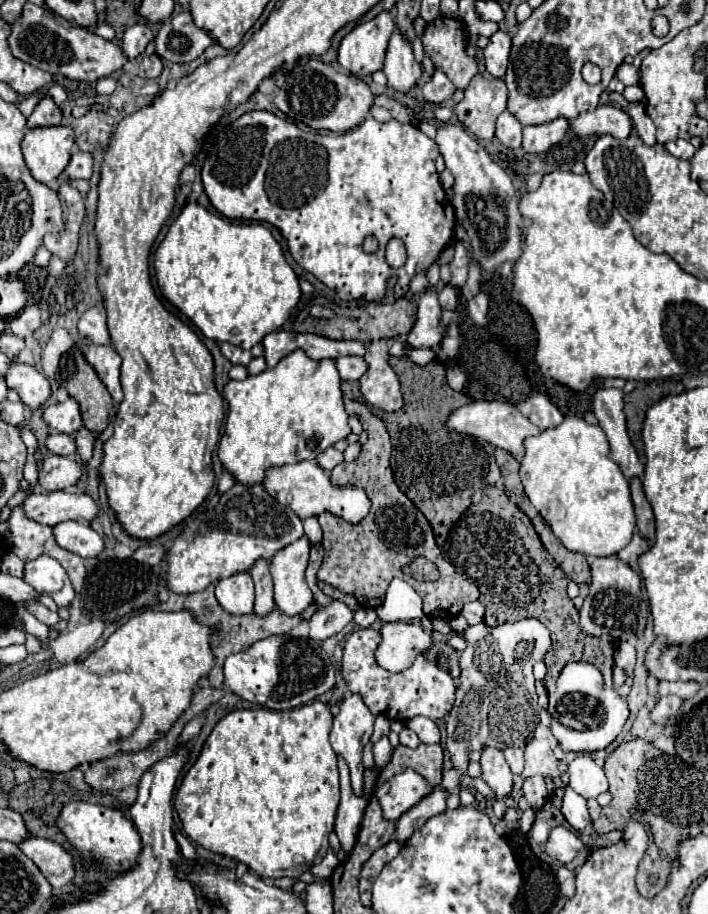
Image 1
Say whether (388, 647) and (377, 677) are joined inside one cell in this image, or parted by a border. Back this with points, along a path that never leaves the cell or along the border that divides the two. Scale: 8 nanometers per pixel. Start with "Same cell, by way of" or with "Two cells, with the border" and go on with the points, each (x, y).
Two cells, with the border (380, 631), (381, 641), (374, 653), (374, 657), (381, 668), (392, 673), (402, 672), (413, 665), (417, 656), (424, 655)

